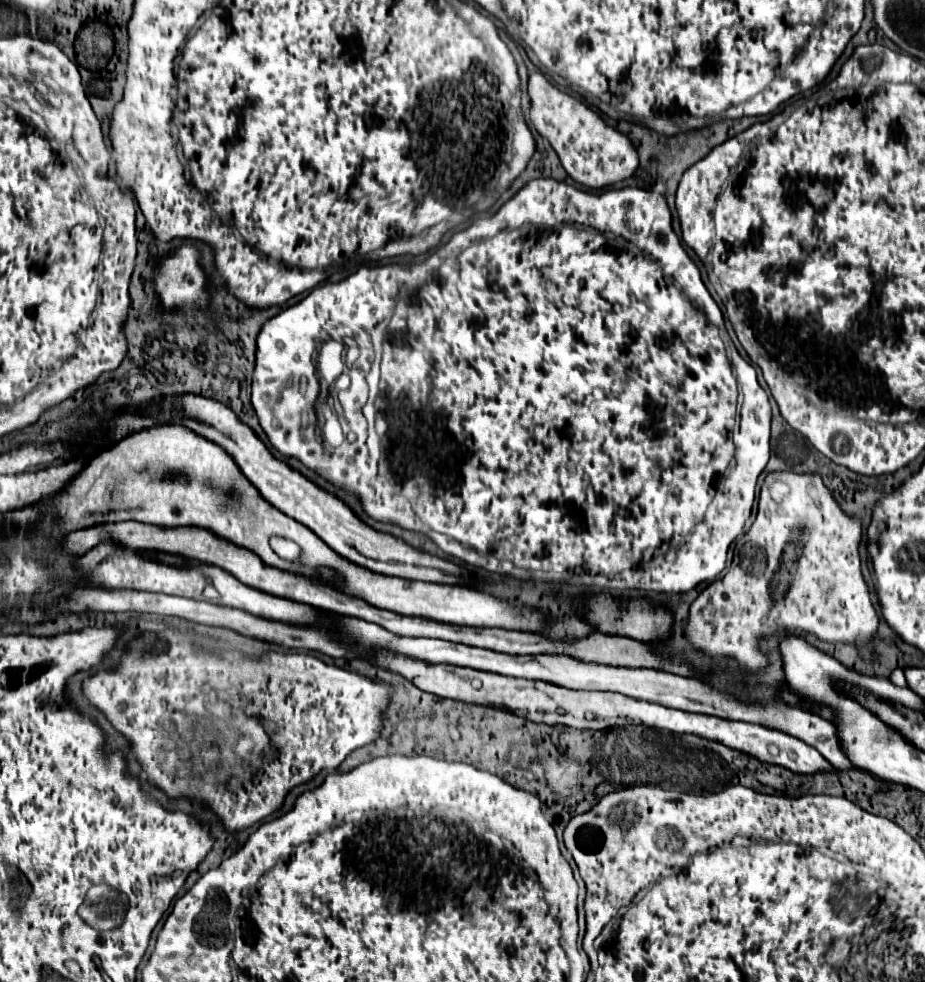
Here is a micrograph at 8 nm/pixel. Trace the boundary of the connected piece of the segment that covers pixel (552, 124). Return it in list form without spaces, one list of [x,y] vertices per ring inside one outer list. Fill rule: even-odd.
[[[540,72],[530,74],[528,96],[530,96],[528,116],[532,124],[536,126],[538,134],[542,134],[552,144],[552,148],[560,156],[564,170],[578,184],[602,188],[626,180],[634,174],[634,170],[638,168],[638,154],[632,142],[618,130],[608,126],[596,112],[592,112],[580,100],[560,92]]]

